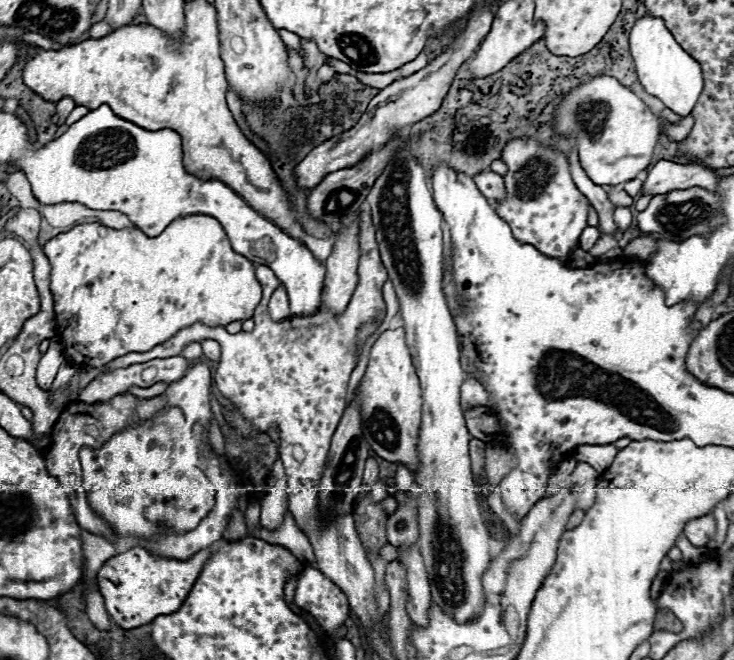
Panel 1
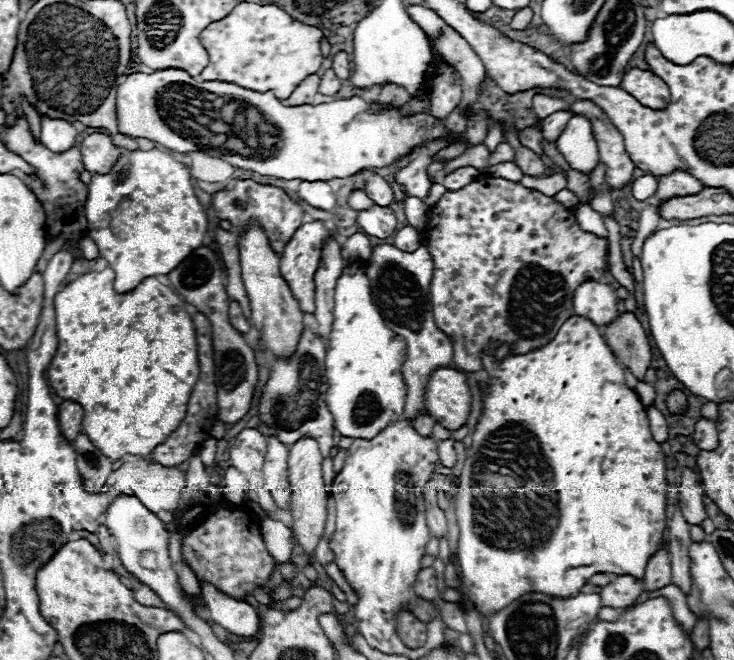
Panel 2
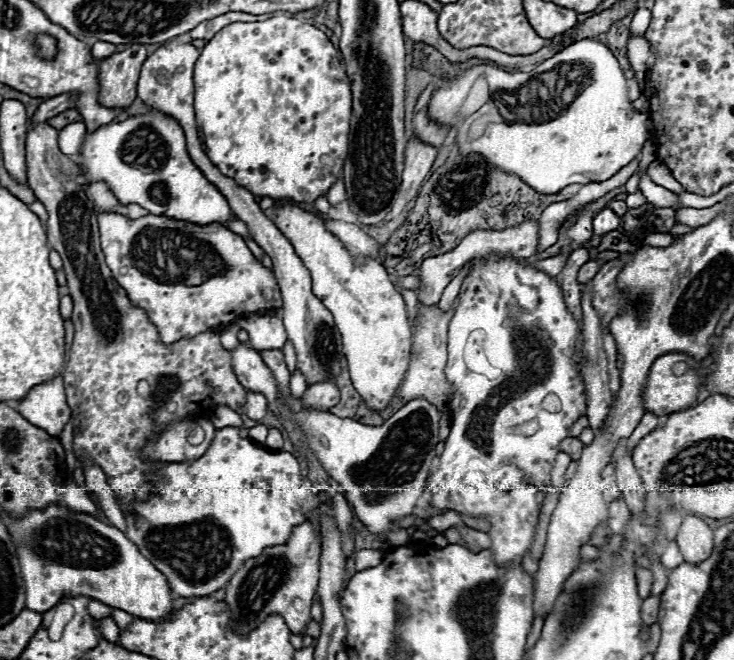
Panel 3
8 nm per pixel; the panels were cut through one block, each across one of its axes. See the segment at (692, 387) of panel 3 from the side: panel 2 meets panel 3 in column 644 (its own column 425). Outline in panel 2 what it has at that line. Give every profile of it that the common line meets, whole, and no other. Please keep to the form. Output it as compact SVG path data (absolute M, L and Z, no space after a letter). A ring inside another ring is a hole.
M436 368L424 390L424 406L428 414L448 430L458 430L470 414L470 390L462 372L452 368Z

